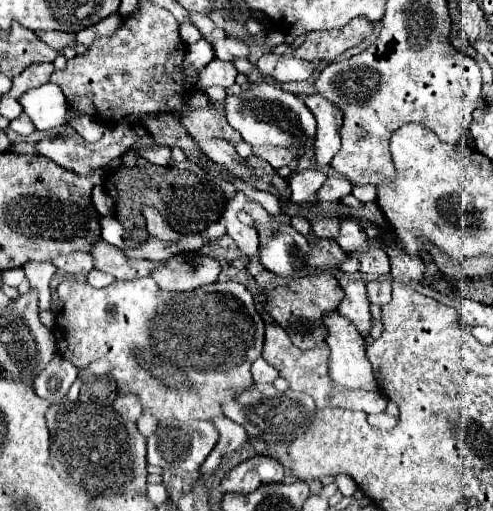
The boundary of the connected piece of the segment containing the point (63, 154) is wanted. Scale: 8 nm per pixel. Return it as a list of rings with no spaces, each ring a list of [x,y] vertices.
[[[65,125],[61,135],[53,137],[53,139],[51,139],[51,137],[45,137],[45,139],[37,141],[37,143],[35,143],[35,149],[37,149],[39,155],[51,159],[55,165],[61,165],[63,169],[73,171],[73,173],[77,173],[77,175],[87,175],[87,173],[91,173],[91,171],[95,171],[95,169],[105,167],[109,161],[121,157],[121,155],[133,145],[135,139],[137,139],[137,133],[135,133],[133,129],[129,129],[127,125],[115,125],[115,127],[109,127],[99,141],[89,143],[89,141],[85,141],[73,127]]]

